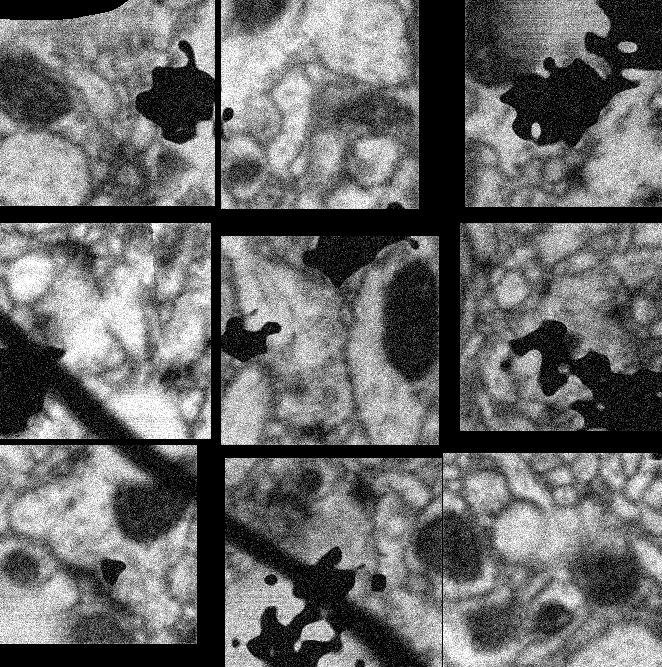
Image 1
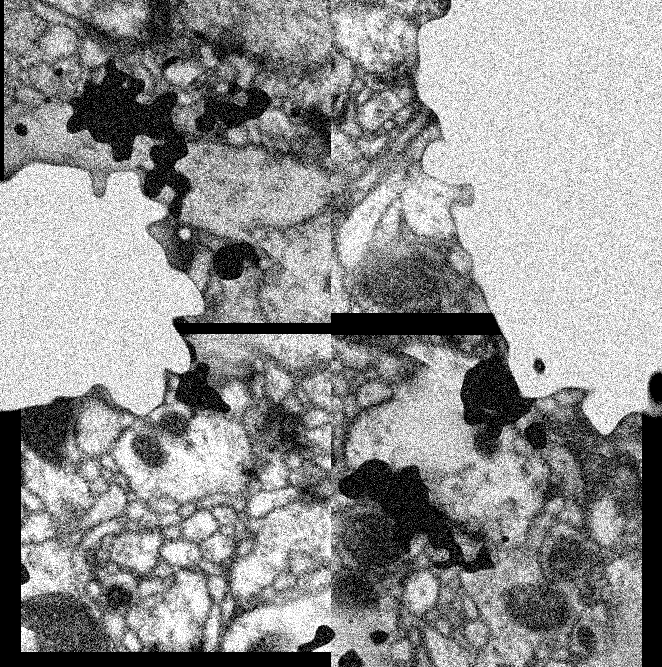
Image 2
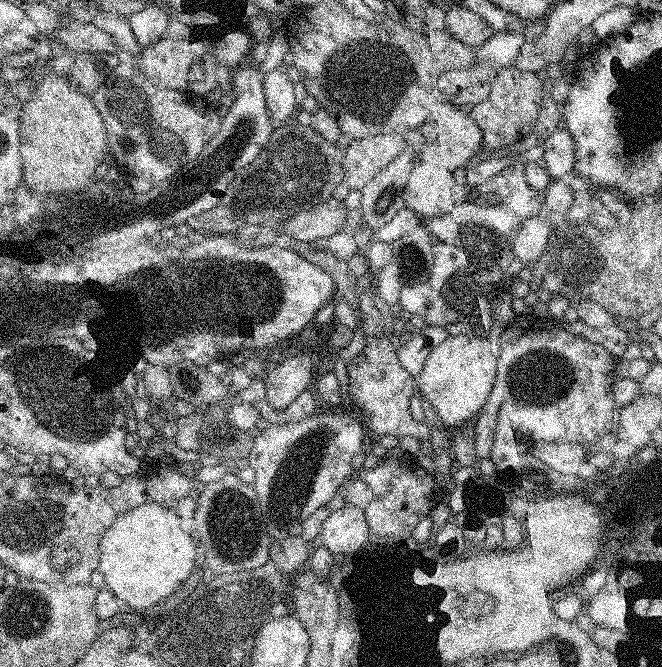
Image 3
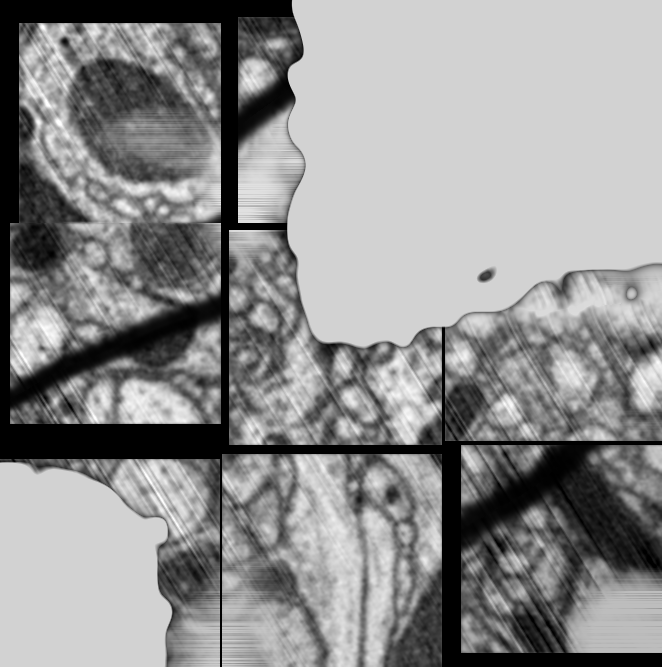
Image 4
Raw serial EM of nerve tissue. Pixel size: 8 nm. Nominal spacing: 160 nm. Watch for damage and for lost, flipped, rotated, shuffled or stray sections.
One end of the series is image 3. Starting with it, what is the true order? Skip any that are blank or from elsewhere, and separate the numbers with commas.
3, 4, 1, 2

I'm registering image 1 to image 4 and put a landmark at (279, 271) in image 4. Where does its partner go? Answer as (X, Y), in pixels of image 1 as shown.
(607, 262)

